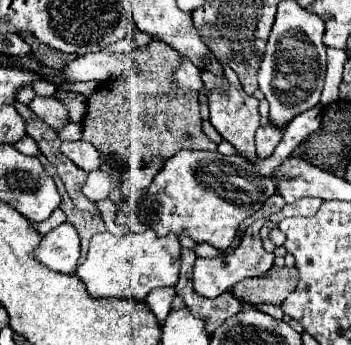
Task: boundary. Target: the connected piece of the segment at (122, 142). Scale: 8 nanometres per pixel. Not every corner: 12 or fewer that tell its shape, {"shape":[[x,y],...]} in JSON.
{"shape":[[162,40],[88,100],[84,140],[120,154],[124,180],[154,156],[216,150],[198,90],[172,88]]}

